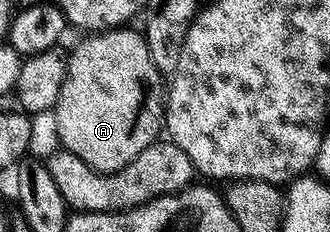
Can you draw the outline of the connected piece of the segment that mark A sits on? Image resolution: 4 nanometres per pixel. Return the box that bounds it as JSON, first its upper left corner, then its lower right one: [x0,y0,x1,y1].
[55,27,166,173]

